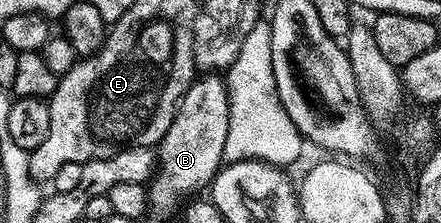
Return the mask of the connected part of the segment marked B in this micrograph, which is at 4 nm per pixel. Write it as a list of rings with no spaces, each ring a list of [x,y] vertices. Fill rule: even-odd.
[[[209,72],[203,77],[206,78],[198,77],[193,81],[181,97],[181,103],[171,120],[171,128],[167,128],[159,143],[159,169],[151,182],[151,202],[154,207],[165,206],[179,194],[187,194],[200,186],[208,187],[223,165],[223,144],[227,144],[229,127],[229,87],[226,79],[216,73]]]

